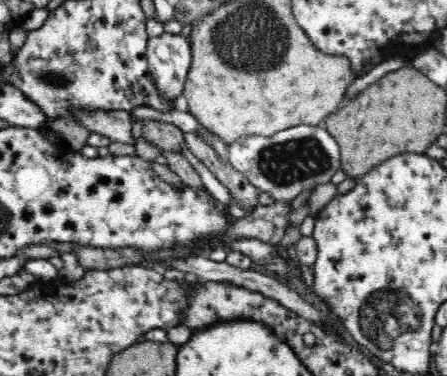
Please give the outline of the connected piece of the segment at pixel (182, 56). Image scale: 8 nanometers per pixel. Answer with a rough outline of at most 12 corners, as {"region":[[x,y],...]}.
{"region":[[188,38],[147,40],[148,67],[162,100],[183,94],[192,59]]}

